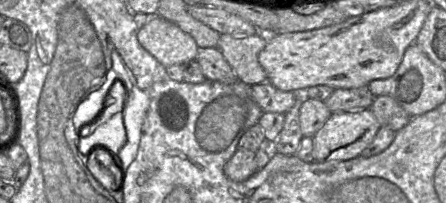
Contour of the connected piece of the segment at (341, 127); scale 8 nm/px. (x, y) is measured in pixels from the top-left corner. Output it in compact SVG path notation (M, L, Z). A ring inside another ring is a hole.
M370 108L332 113L312 137L314 161L342 161L360 156L373 141L380 127L380 123Z

